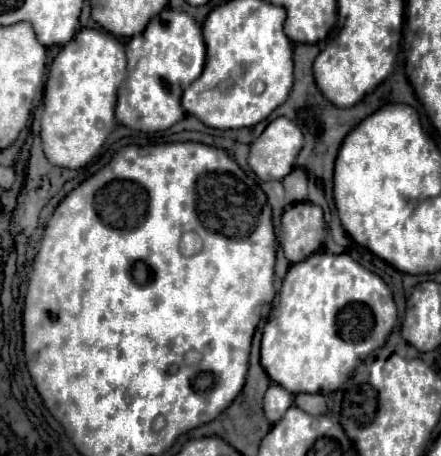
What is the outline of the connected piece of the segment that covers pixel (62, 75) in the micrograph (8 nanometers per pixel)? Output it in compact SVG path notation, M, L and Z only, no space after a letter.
M81 29L55 57L45 83L41 141L47 159L57 167L85 167L103 147L115 125L117 89L125 79L123 43L99 29Z

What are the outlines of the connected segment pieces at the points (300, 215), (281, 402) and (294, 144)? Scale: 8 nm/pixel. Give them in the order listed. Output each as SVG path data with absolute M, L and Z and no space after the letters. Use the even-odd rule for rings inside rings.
M295 203L285 209L281 223L281 245L289 263L313 255L323 241L323 211L313 203Z
M273 383L267 389L265 399L263 399L263 409L269 423L277 423L291 405L293 405L293 395L287 389L281 389L281 385L277 383Z
M277 117L267 125L259 139L251 143L249 167L263 181L283 179L291 173L301 147L301 129L287 117Z

